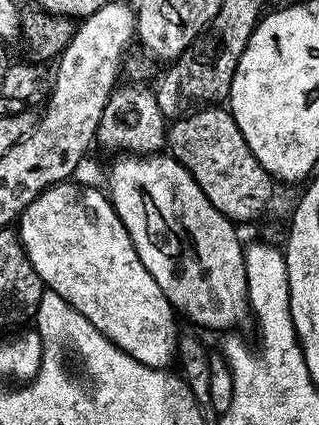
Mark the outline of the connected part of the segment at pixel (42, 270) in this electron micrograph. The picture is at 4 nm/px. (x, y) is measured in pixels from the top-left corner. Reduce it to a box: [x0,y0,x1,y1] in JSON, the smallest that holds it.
[17,180,181,367]

